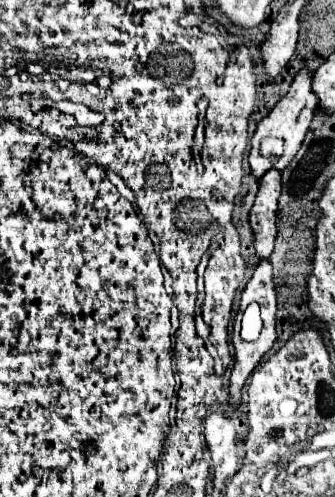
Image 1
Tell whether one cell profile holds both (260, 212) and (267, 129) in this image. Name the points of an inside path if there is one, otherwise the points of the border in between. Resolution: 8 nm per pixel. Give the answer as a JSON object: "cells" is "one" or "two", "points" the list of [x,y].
{"cells":"two","points":[[258,184],[260,184],[261,179],[265,176],[265,173],[267,173],[267,171],[274,169],[282,172]]}

